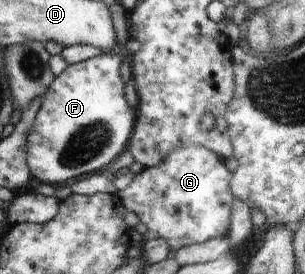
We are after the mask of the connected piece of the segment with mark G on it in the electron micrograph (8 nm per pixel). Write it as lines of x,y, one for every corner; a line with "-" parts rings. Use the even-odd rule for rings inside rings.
190,144
173,149
159,166
144,168
130,185
116,191
116,196
122,200
124,208
140,218
144,241
163,237
170,249
179,250
184,246
204,243
229,231
231,203
234,199
230,186
232,174
226,168
225,160
207,149

